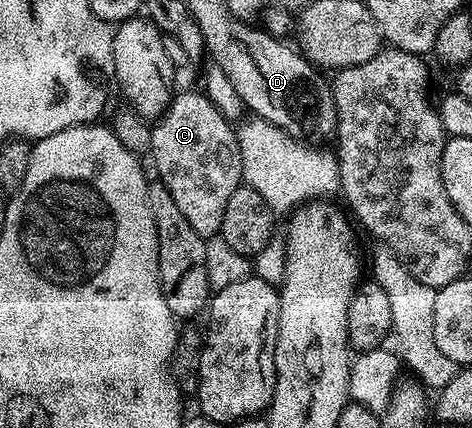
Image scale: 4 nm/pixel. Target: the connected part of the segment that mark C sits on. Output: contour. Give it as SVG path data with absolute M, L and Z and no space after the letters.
M176 91L171 97L171 105L154 121L149 158L159 171L158 179L169 190L177 210L181 210L190 228L204 238L218 237L219 227L225 218L225 205L231 195L241 187L243 178L239 138L232 121L227 120L202 91Z

